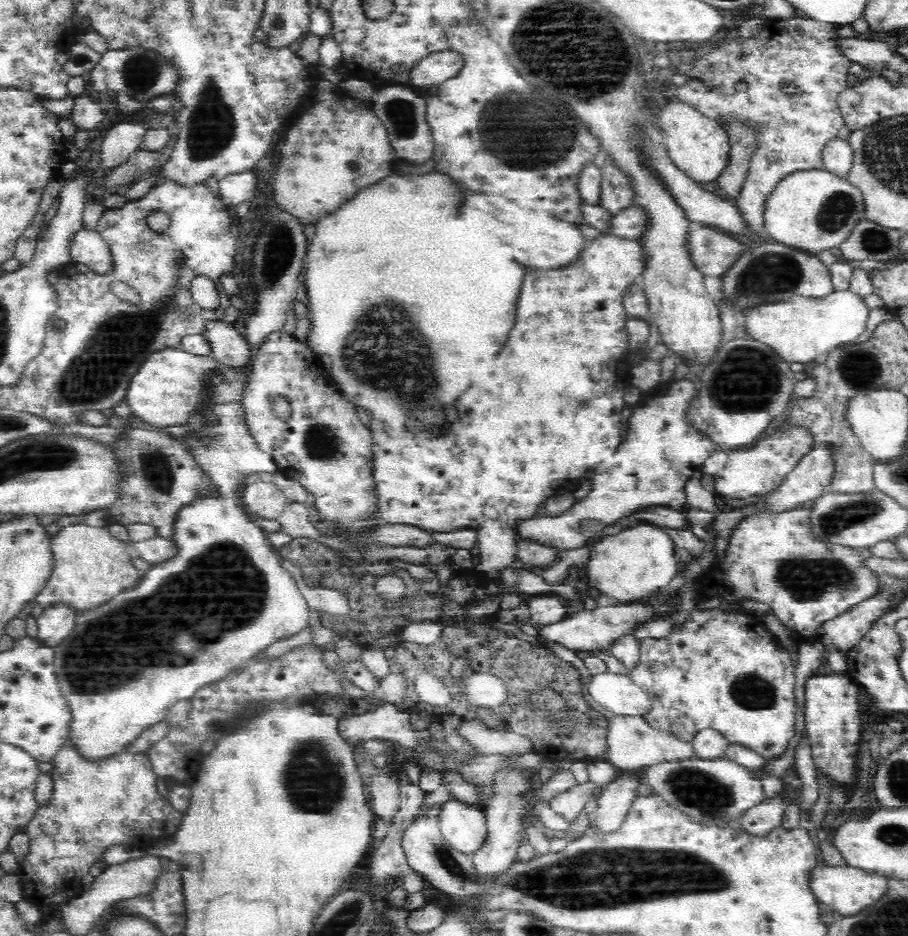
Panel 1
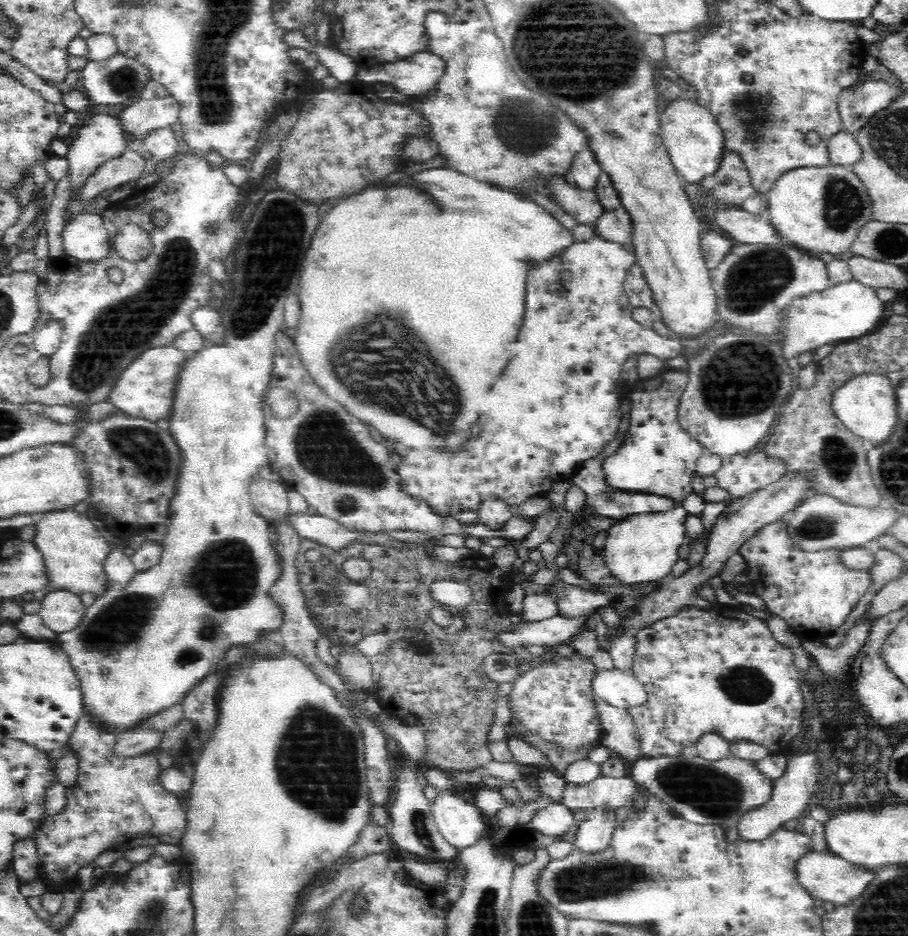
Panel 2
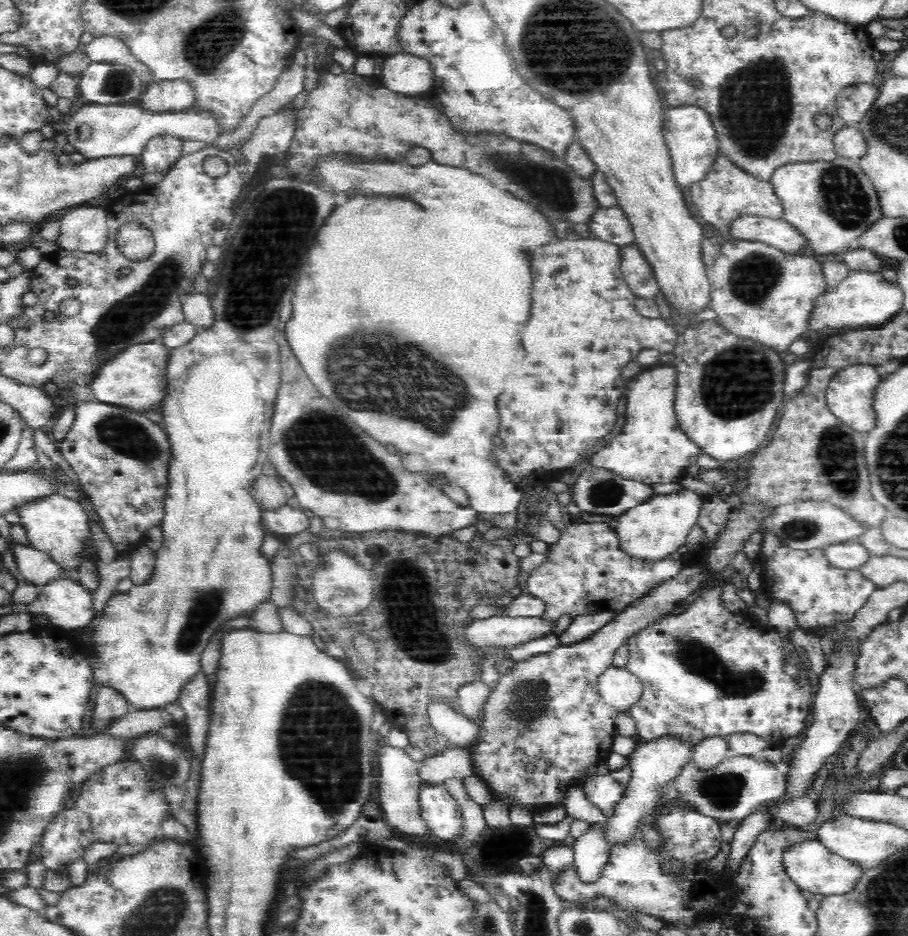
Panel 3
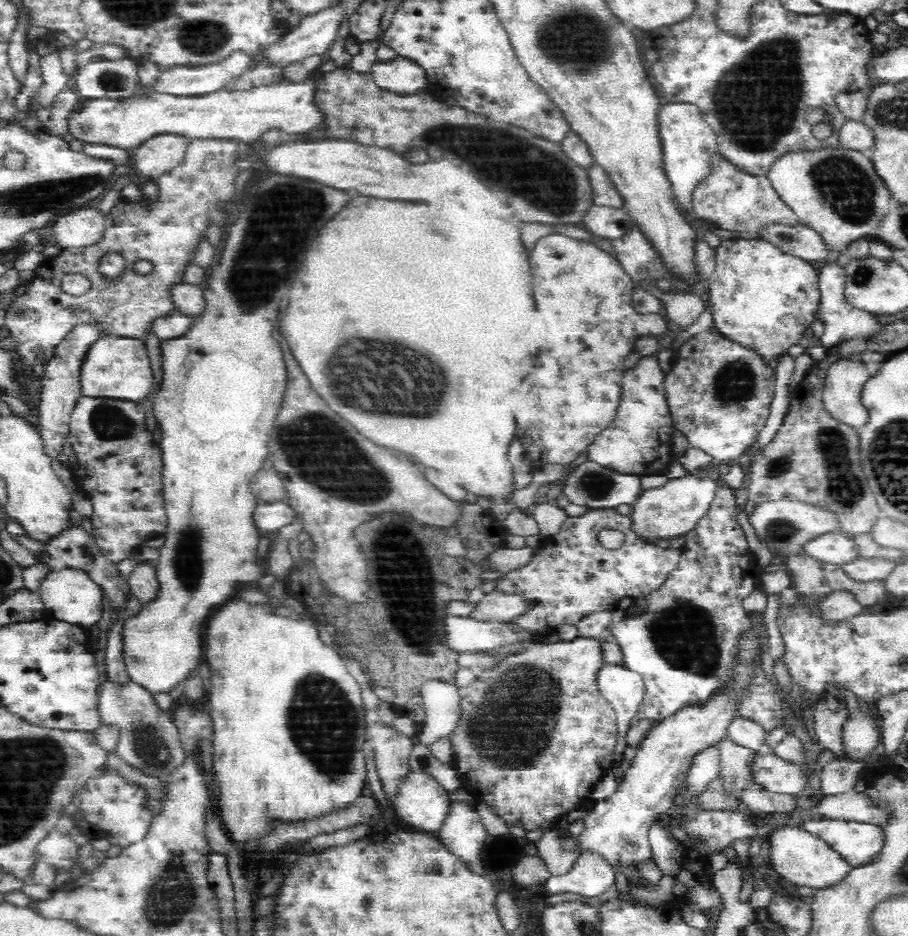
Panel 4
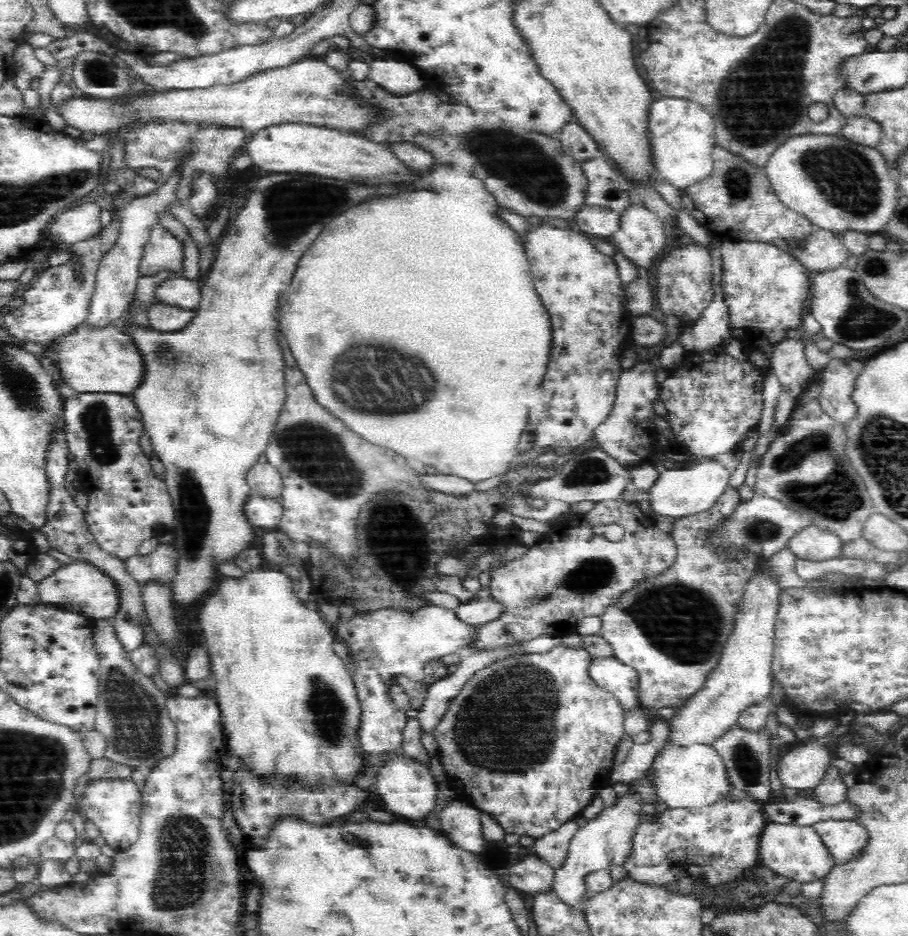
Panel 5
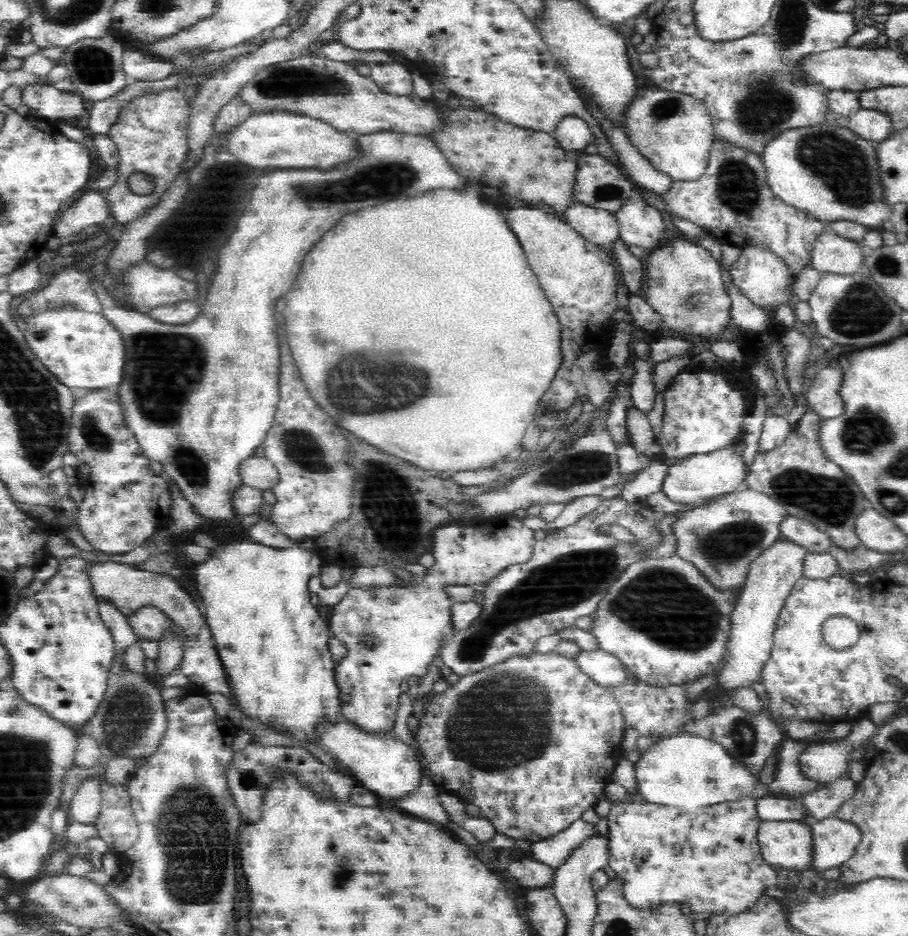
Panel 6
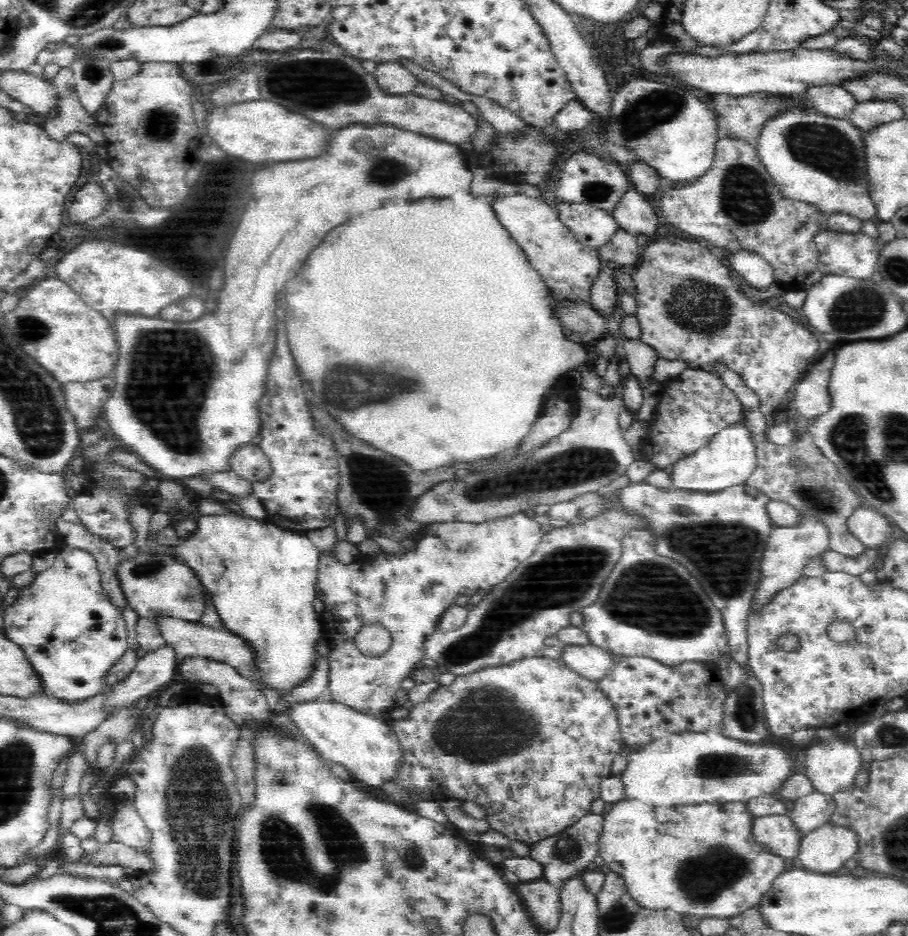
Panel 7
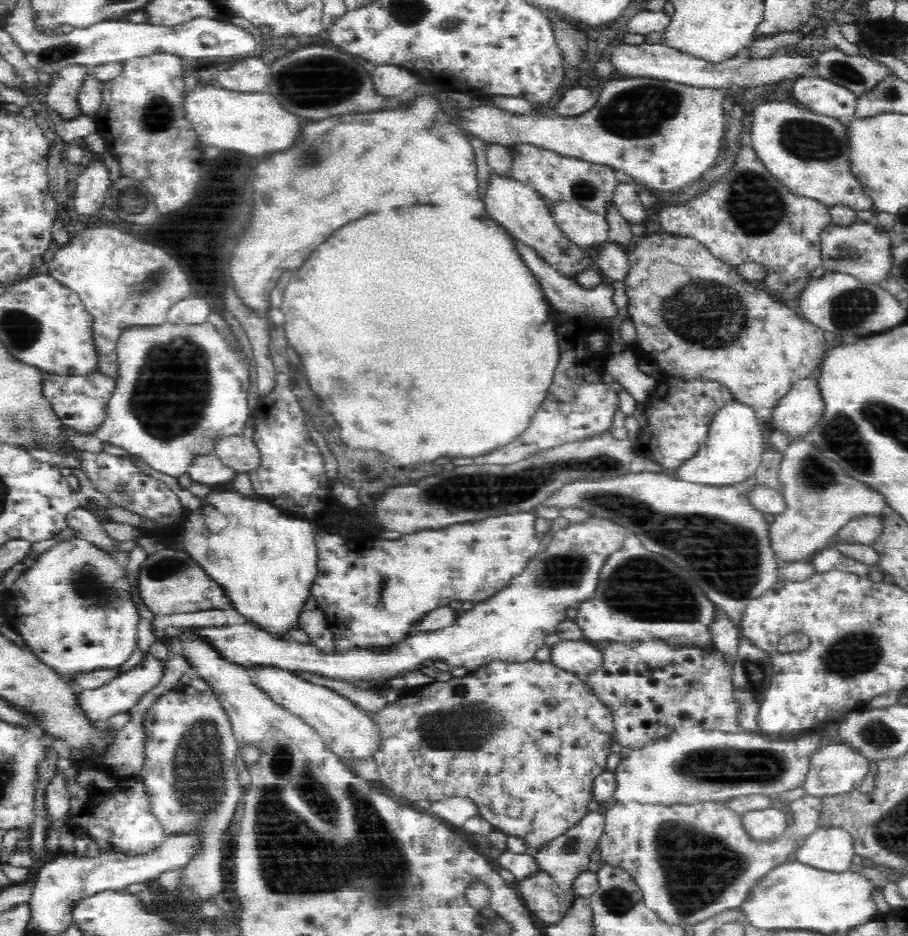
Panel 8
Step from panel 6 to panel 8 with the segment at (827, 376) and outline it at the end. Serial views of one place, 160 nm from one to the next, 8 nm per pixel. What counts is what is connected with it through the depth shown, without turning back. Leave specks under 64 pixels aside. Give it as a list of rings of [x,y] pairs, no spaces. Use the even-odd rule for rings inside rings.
[[[817,375],[798,380],[788,396],[774,408],[770,427],[794,436],[804,436],[822,419],[826,403],[819,388]]]

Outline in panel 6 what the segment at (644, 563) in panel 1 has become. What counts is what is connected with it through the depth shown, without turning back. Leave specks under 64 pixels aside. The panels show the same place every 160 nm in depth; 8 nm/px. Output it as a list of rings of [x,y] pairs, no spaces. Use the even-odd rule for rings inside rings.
[[[730,448],[710,454],[693,455],[669,463],[661,490],[668,500],[676,504],[700,504],[740,490],[744,473],[745,467],[741,454],[731,451]]]

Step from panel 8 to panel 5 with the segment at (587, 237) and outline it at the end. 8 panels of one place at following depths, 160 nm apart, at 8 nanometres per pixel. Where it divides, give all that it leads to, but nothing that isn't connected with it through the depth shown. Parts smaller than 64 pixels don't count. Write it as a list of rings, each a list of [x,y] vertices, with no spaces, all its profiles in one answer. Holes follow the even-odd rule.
[[[584,205],[572,220],[575,230],[591,238],[610,238],[620,230],[622,215],[611,208]]]

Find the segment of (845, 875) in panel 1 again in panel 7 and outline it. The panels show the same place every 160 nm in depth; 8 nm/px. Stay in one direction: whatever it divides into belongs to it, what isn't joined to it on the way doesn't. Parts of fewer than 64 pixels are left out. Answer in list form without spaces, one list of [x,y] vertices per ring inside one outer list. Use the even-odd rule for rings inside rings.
[[[788,815],[753,817],[753,839],[781,859],[796,858],[806,836]]]

